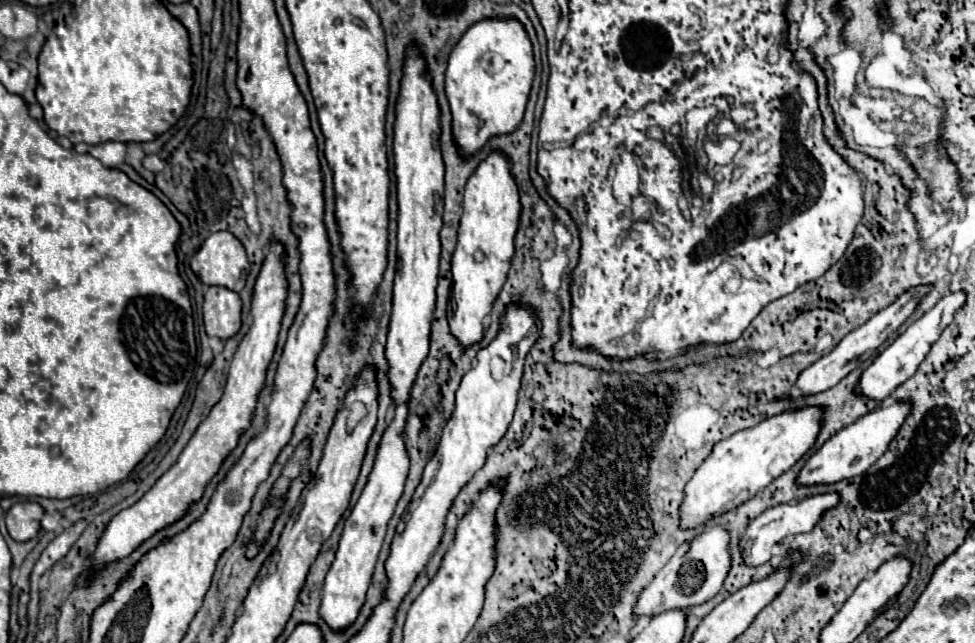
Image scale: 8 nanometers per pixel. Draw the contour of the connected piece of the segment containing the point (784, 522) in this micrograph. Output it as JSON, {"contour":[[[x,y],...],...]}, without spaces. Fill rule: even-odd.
{"contour":[[[828,492],[828,494],[802,498],[796,504],[786,502],[786,504],[778,504],[778,506],[768,508],[756,520],[750,522],[750,526],[746,528],[744,536],[740,538],[740,548],[742,548],[744,562],[748,566],[760,566],[760,564],[768,562],[770,556],[772,556],[772,546],[778,544],[780,538],[786,538],[786,536],[792,536],[792,534],[810,532],[822,520],[822,514],[832,510],[832,508],[836,508],[836,504],[840,504],[840,494],[838,492]]]}

